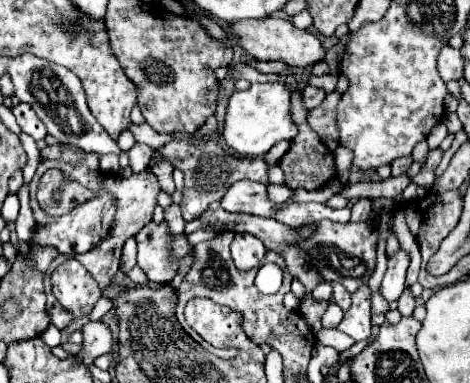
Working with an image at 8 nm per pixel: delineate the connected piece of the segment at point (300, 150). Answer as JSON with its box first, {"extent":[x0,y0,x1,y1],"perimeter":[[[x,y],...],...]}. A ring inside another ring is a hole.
{"extent":[279,75,337,189],"perimeter":[[[285,75],[283,81],[291,87],[291,107],[293,107],[291,111],[293,111],[293,121],[299,127],[299,135],[297,135],[297,139],[291,141],[289,151],[279,161],[279,167],[285,173],[285,185],[289,189],[299,189],[299,187],[303,187],[303,189],[319,189],[319,187],[323,187],[325,183],[329,183],[331,179],[337,177],[335,159],[333,159],[333,153],[321,141],[321,137],[317,137],[317,133],[307,125],[307,113],[309,111],[305,109],[303,101],[301,101],[301,89],[297,85],[295,75]]]}

